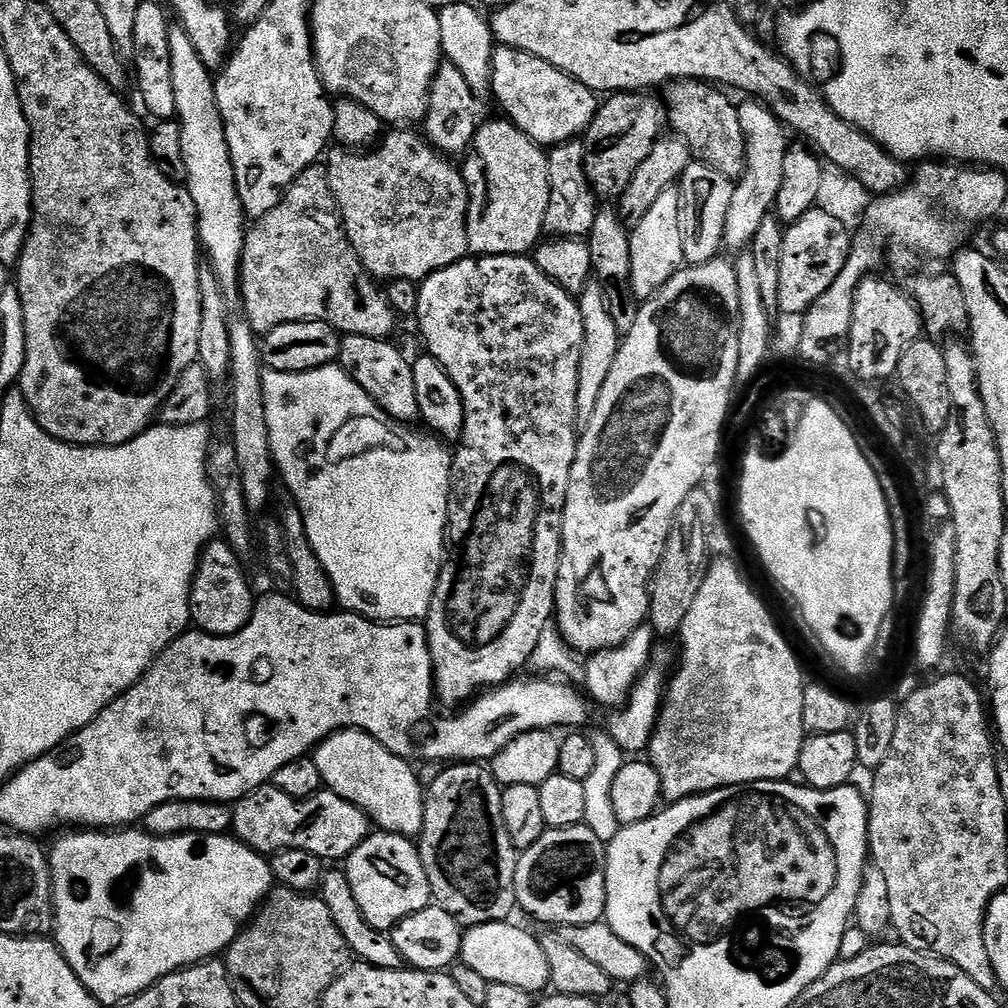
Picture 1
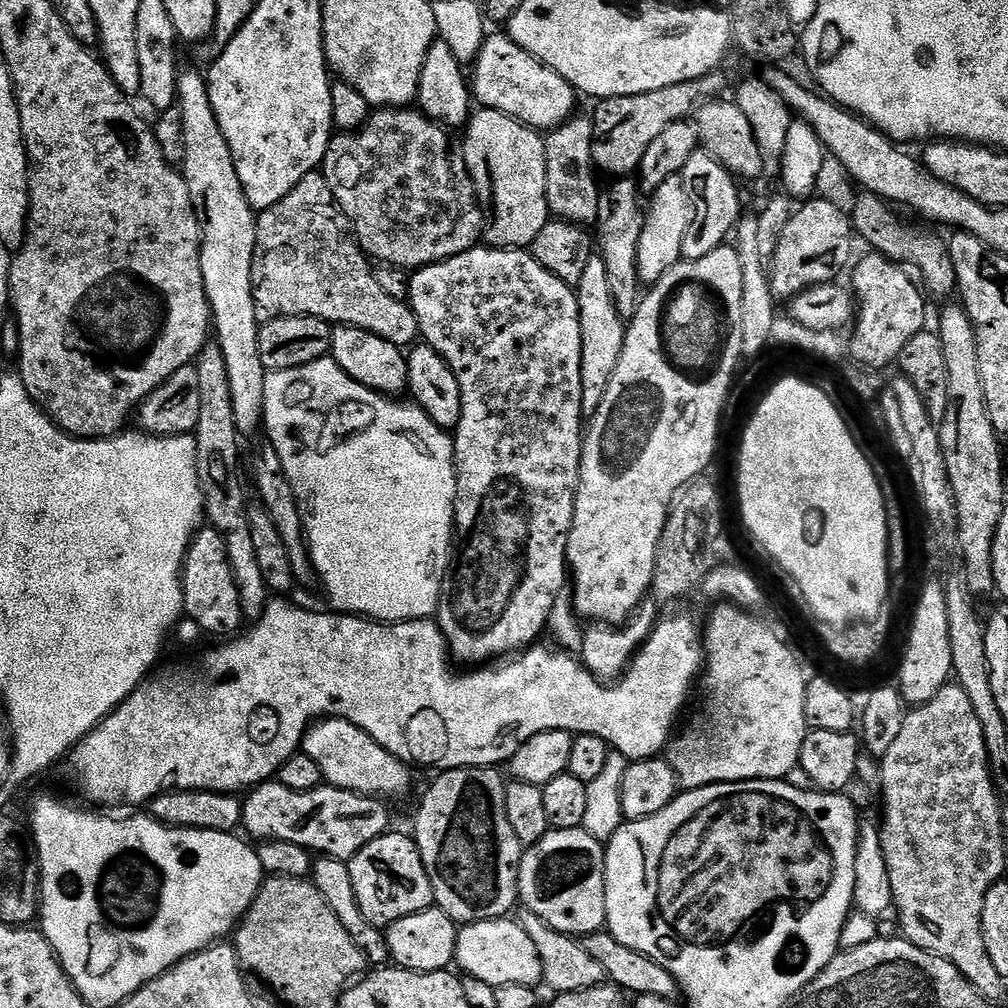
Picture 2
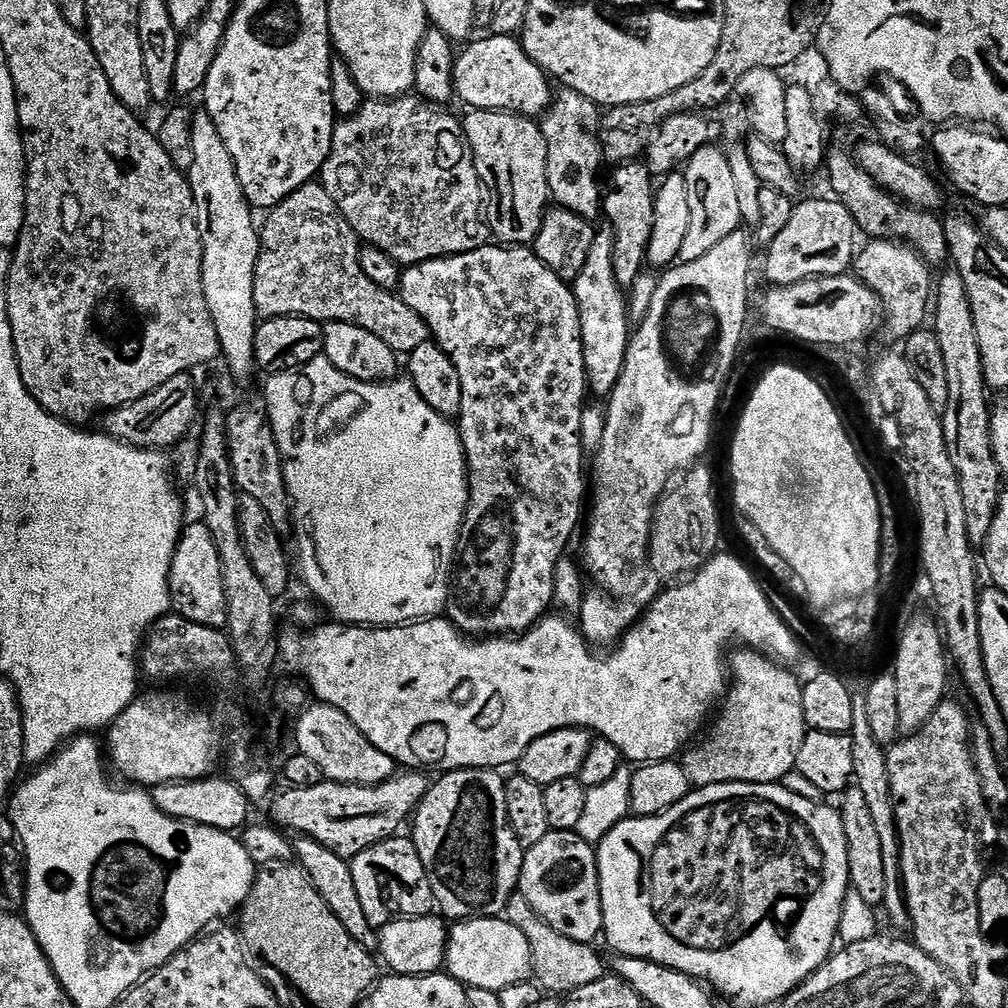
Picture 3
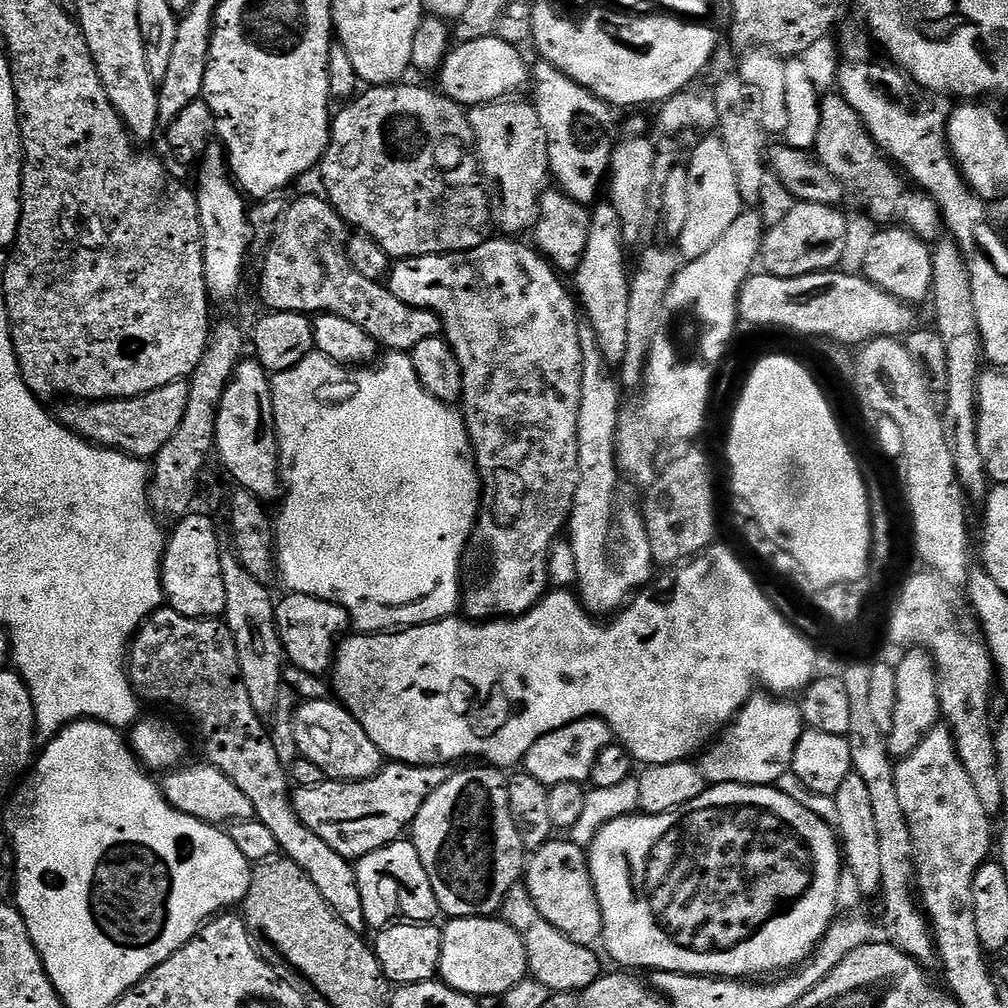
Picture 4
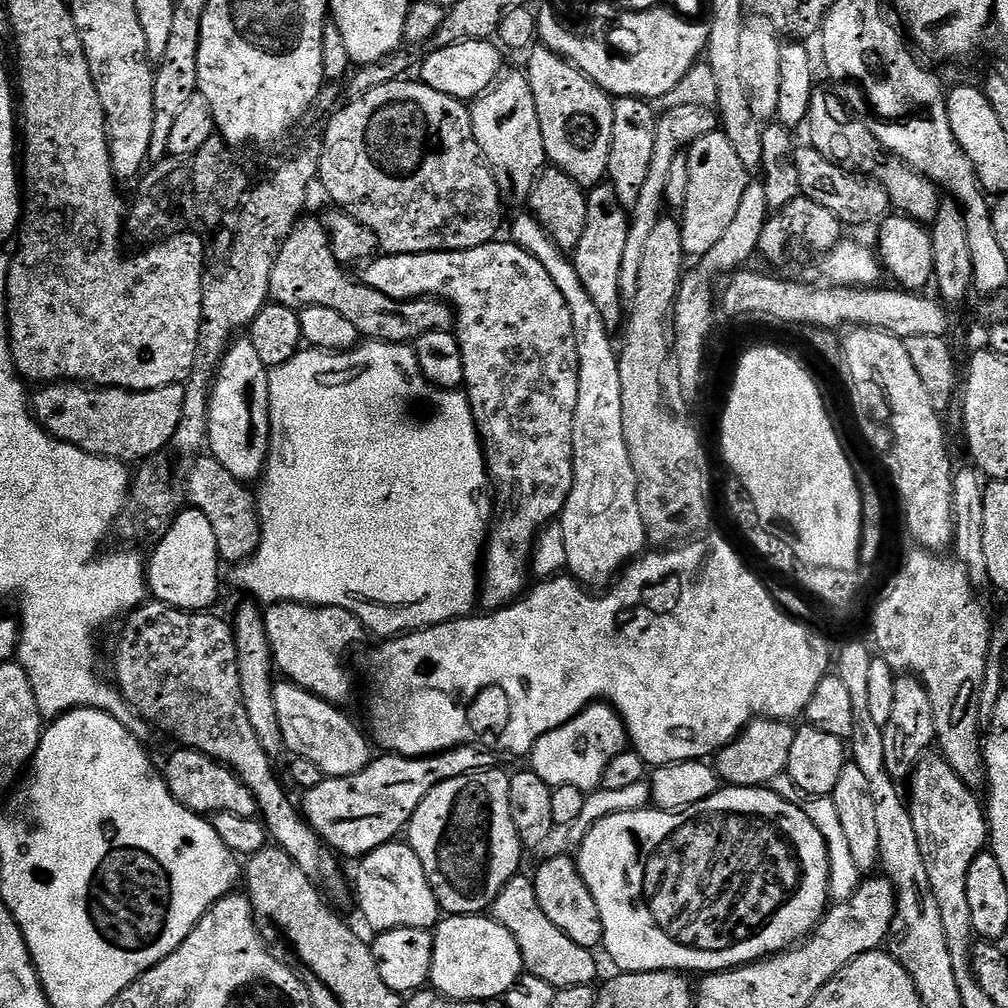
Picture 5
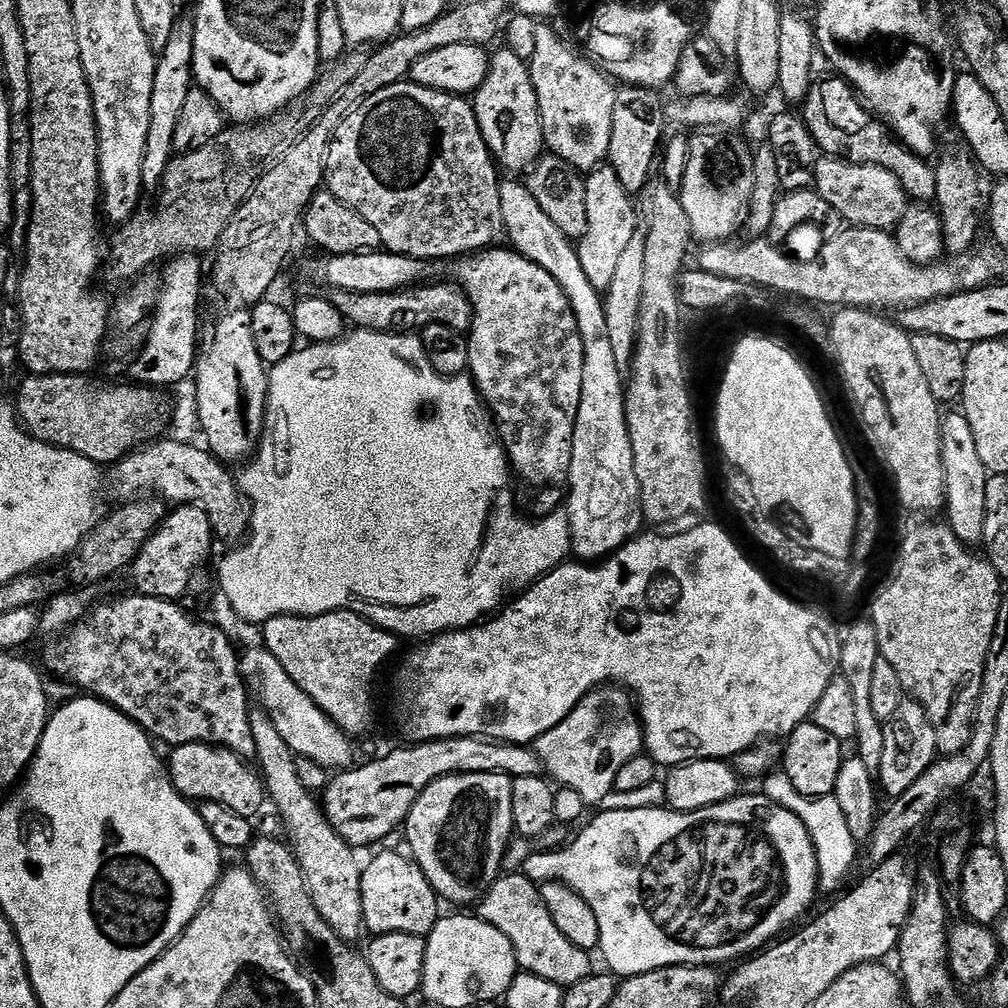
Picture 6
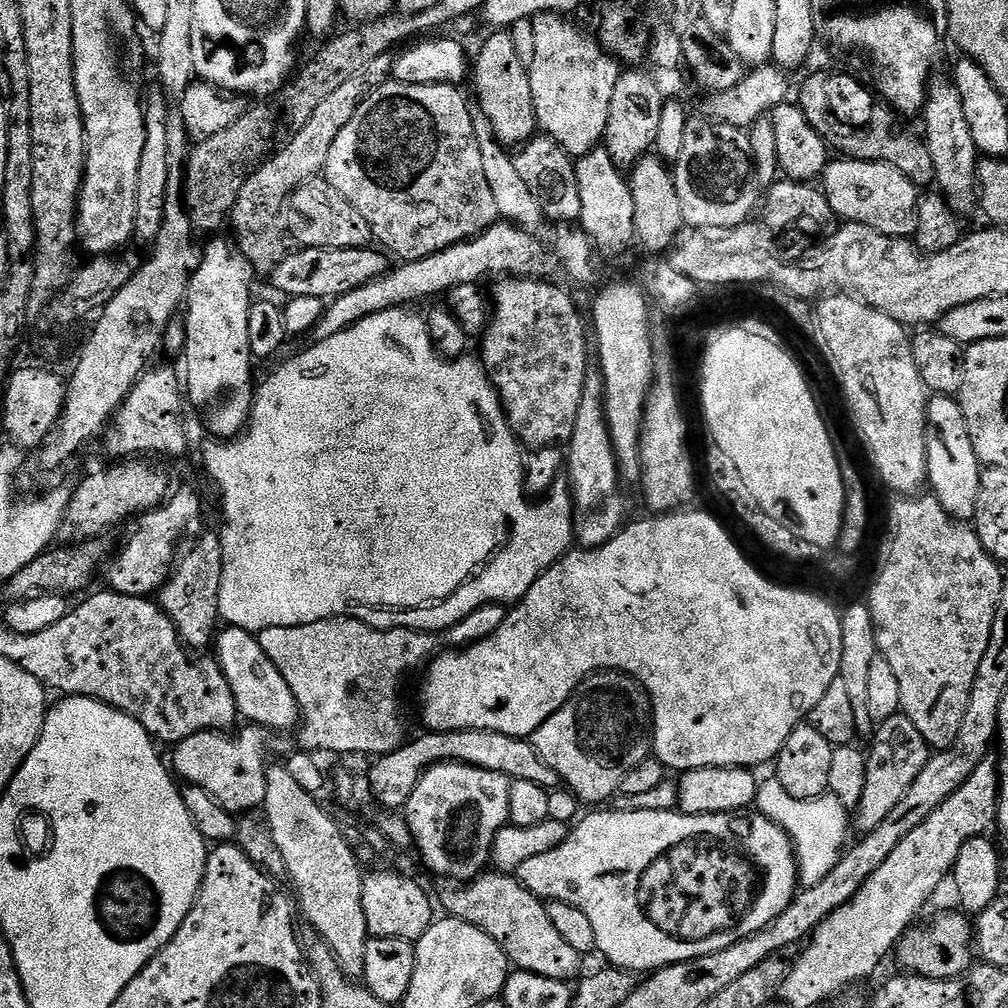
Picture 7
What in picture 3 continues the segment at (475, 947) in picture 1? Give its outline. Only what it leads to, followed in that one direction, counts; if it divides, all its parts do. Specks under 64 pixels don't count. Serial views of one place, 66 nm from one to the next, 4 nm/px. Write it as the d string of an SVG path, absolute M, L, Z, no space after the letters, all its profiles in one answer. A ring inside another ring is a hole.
M503 918L461 920L451 925L448 934L446 972L447 975L468 988L481 988L499 993L506 986L514 986L533 975L530 942L526 942L526 934L522 934L522 930L518 930L518 926L514 926Z

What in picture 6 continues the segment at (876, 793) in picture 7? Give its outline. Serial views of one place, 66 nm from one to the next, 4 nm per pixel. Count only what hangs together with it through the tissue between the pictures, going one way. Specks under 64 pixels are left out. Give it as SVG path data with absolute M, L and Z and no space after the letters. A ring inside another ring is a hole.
M905 698L902 706L898 706L898 714L894 718L883 721L884 737L882 738L882 764L878 773L878 788L888 798L906 794L922 774L938 758L934 728L926 718L924 708L911 698Z

